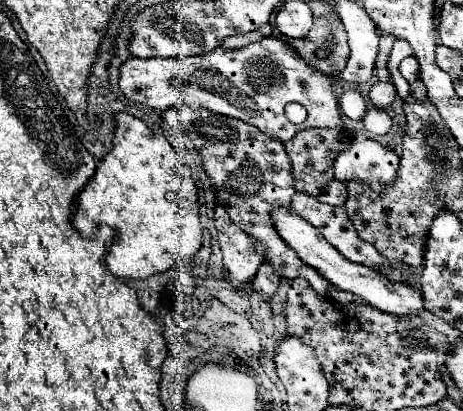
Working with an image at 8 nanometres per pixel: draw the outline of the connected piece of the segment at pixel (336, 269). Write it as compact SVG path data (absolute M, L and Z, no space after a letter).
M275 207L271 211L271 221L273 221L279 237L283 237L283 241L287 245L291 245L291 249L295 249L299 259L305 265L313 267L317 273L321 273L333 287L351 291L357 297L361 297L365 303L369 303L385 313L391 313L391 315L407 315L407 313L423 311L423 295L419 289L405 285L405 283L389 283L387 279L379 277L379 273L373 271L371 267L363 267L363 265L347 261L341 253L337 253L337 249L333 245L329 245L325 241L325 237L319 233L319 229L311 227L307 221L303 221L303 217L295 215L291 209Z

